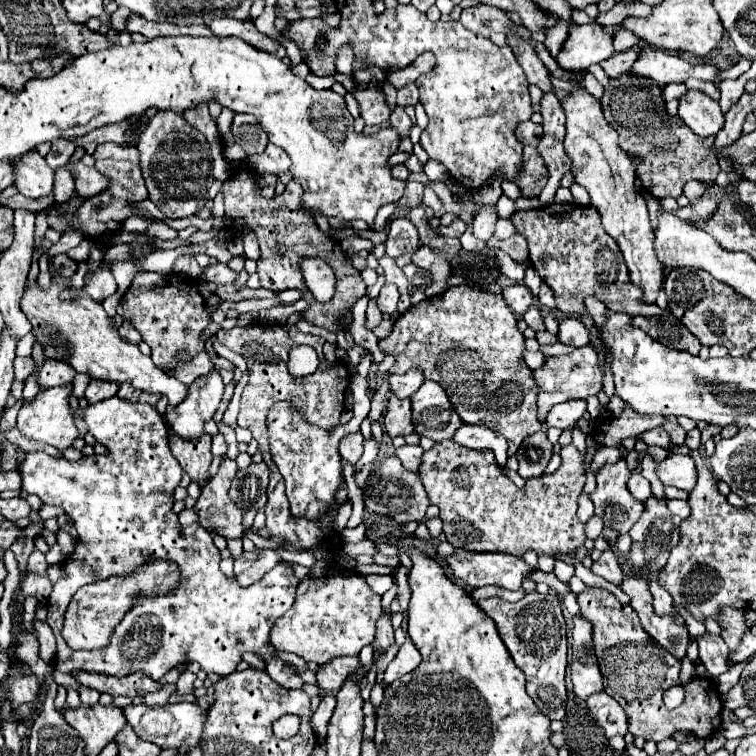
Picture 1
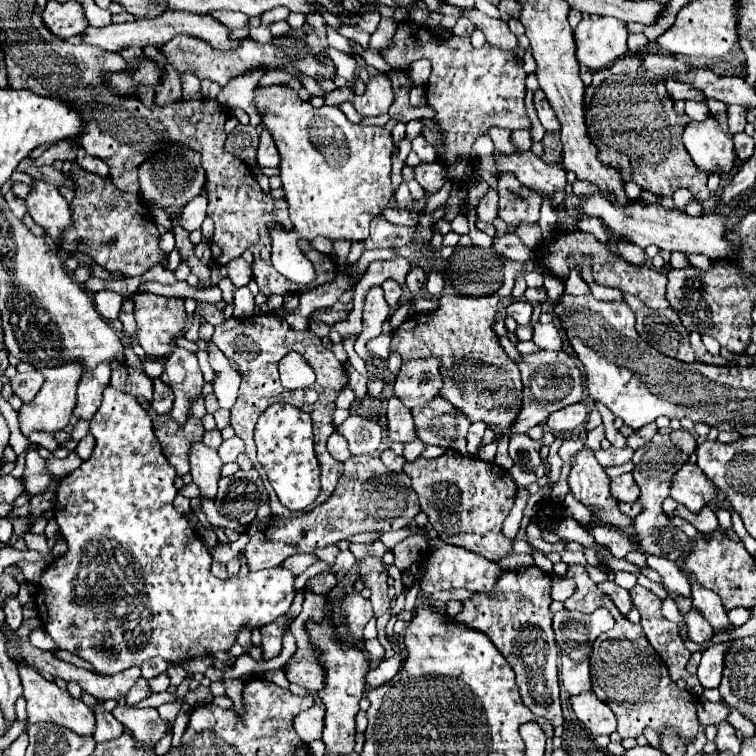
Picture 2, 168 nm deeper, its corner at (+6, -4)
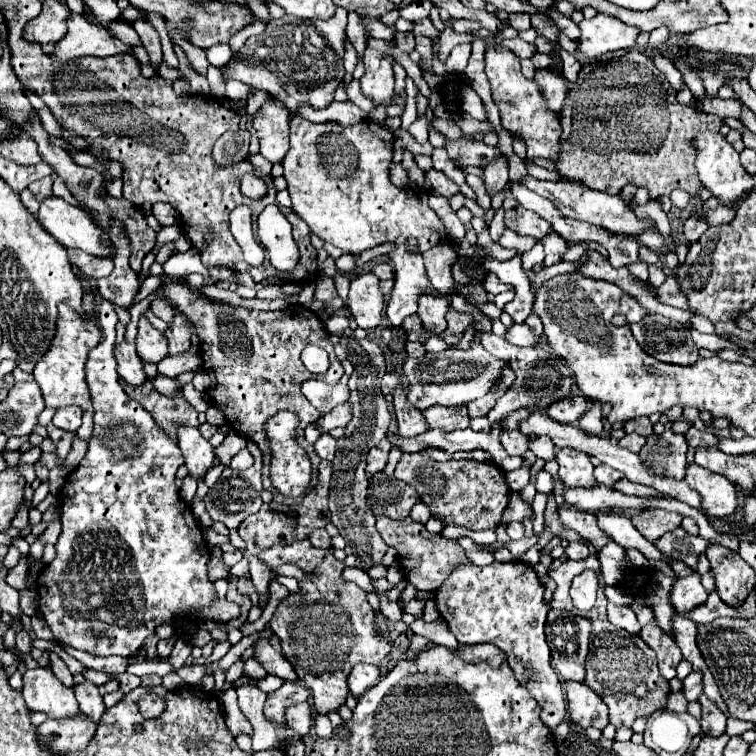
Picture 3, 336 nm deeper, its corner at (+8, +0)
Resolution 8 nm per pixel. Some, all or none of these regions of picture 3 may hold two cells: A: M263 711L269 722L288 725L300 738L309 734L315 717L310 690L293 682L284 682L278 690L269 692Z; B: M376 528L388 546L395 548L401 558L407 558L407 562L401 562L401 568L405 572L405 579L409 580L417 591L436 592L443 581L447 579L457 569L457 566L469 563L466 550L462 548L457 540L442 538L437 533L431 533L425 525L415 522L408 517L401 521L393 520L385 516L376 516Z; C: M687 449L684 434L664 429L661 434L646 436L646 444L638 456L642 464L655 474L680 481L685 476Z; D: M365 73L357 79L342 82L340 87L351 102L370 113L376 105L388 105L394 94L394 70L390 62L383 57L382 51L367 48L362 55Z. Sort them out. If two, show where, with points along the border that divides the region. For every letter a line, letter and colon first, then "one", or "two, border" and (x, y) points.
A: two, border (310, 700), (294, 703), (285, 712), (287, 724)
B: one
C: one
D: two, border (360, 81), (361, 91), (375, 105)

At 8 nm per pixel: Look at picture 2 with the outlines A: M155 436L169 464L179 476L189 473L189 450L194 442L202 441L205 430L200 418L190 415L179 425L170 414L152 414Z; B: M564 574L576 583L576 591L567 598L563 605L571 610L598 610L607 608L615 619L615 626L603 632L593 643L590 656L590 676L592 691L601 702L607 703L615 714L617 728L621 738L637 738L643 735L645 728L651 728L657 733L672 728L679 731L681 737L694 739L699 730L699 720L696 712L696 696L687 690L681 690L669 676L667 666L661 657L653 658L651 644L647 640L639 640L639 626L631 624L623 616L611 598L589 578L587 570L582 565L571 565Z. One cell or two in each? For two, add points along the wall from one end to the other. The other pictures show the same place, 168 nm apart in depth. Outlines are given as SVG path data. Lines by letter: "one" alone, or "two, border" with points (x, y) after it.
A: one
B: one

